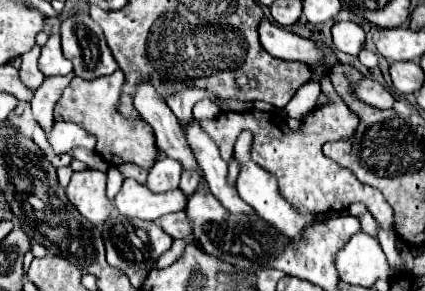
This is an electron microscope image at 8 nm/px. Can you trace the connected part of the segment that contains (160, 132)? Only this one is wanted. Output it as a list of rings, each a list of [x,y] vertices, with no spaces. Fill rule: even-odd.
[[[139,83],[133,103],[135,103],[135,109],[141,113],[141,117],[153,127],[157,149],[159,151],[163,149],[163,153],[167,157],[177,159],[183,165],[185,171],[197,171],[201,175],[199,191],[209,193],[207,181],[205,181],[205,177],[199,169],[199,163],[195,161],[195,155],[191,153],[191,147],[187,145],[187,137],[183,133],[183,127],[179,125],[177,117],[167,107],[167,103],[159,99],[153,85]]]

